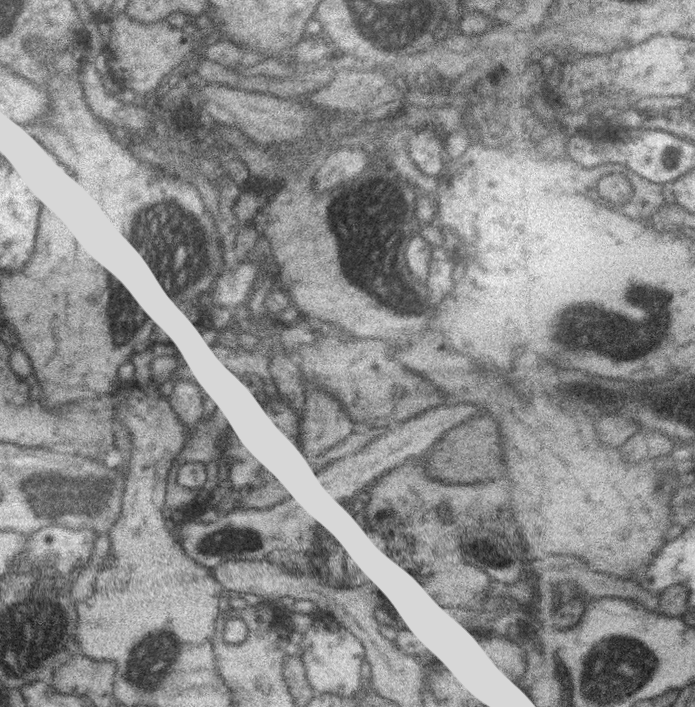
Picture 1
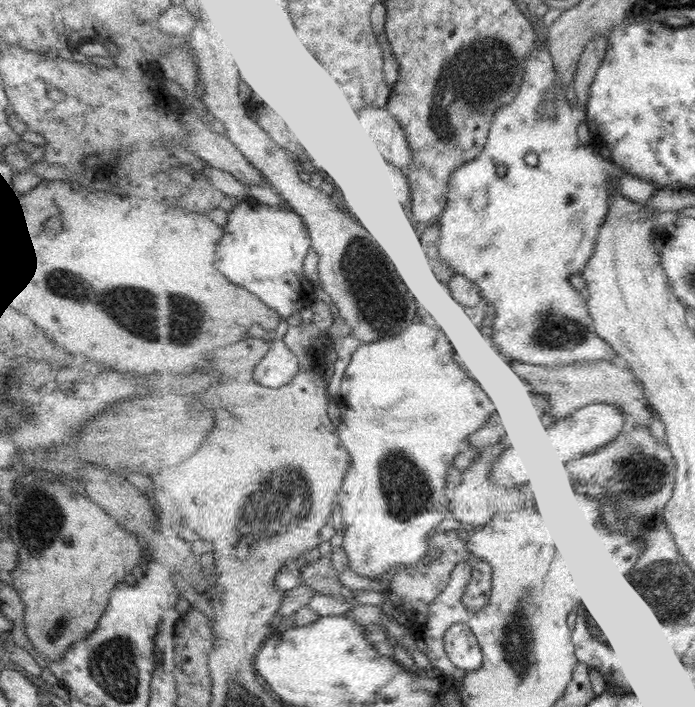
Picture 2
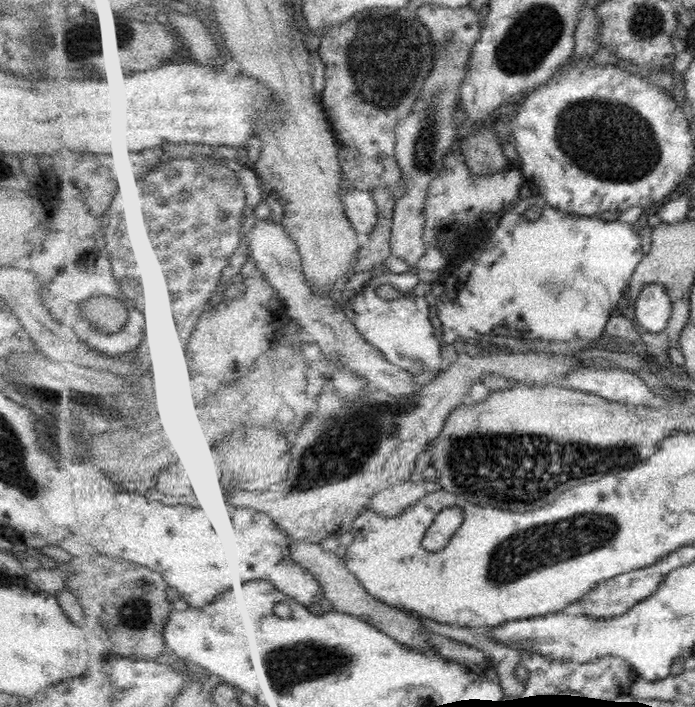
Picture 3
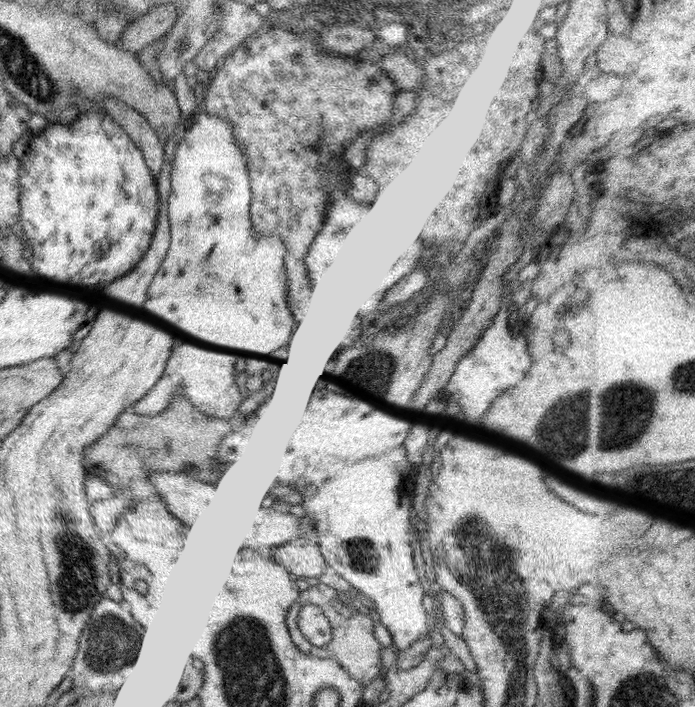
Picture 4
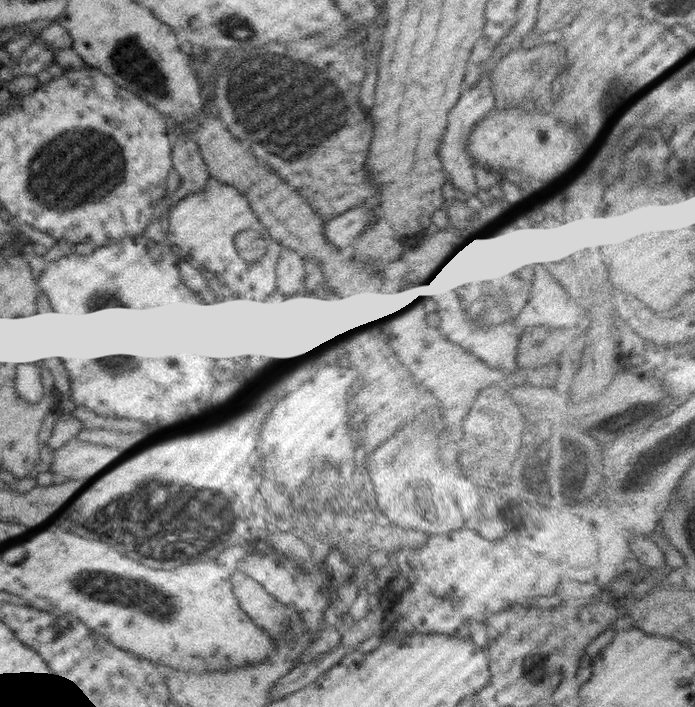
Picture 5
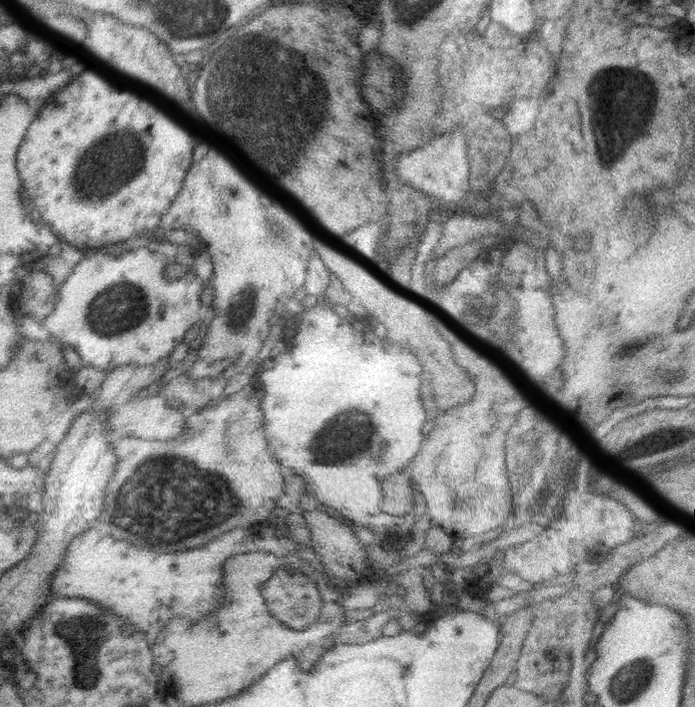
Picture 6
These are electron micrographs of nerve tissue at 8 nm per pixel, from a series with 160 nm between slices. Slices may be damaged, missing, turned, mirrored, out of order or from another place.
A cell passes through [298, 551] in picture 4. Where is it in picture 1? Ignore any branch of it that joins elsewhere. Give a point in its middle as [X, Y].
[399, 678]

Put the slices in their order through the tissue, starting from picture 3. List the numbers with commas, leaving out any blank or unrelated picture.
3, 5, 6, 2, 4, 1

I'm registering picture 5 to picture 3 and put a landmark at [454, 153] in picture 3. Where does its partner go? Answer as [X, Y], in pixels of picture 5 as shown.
[224, 189]

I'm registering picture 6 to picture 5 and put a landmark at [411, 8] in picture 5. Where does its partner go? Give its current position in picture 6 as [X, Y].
[404, 10]

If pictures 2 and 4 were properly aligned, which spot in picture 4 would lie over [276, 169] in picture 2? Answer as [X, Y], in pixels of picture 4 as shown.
[479, 262]

